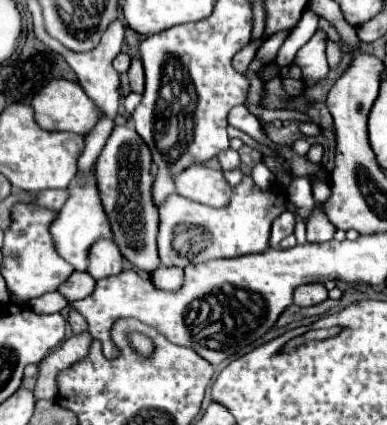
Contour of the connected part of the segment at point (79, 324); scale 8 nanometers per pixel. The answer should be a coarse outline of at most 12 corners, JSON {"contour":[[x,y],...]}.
{"contour":[[77,311],[69,313],[69,325],[73,335],[87,329],[83,315]]}

